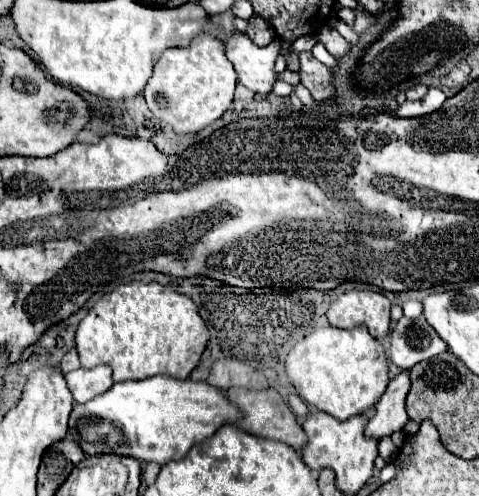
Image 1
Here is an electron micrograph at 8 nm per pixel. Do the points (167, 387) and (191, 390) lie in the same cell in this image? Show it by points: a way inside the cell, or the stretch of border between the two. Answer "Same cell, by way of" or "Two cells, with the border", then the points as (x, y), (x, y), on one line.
Same cell, by way of (184, 391)

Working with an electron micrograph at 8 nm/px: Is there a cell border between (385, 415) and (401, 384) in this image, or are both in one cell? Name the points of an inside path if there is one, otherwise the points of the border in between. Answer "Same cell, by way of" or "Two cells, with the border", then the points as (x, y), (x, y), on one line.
Same cell, by way of (384, 410), (399, 393)

